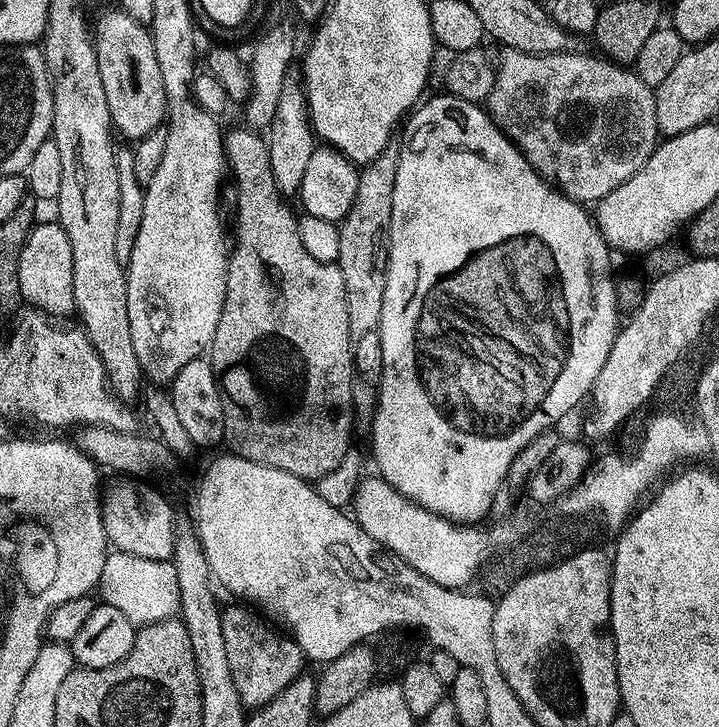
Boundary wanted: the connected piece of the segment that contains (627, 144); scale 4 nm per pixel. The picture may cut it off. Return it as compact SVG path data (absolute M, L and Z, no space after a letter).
M505 47L505 51L500 56L500 64L495 65L492 78L492 88L488 92L486 99L486 111L492 117L501 132L519 148L520 152L528 159L530 166L539 176L551 182L559 191L565 194L576 194L572 192L596 192L603 194L612 192L618 186L625 184L642 165L652 157L656 151L658 143L658 129L656 126L656 97L653 89L638 78L635 71L627 67L611 62L605 62L599 55L587 56L584 50L569 50L566 52L551 52L550 54L530 54L529 52L520 52L517 48Z

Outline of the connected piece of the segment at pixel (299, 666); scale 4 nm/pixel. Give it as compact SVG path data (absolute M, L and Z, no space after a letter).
M234 603L238 604L232 604L222 612L229 668L243 707L257 710L284 692L305 671L306 655L292 636L285 634L275 623L265 619L259 611L251 612L250 609L243 608L243 603Z

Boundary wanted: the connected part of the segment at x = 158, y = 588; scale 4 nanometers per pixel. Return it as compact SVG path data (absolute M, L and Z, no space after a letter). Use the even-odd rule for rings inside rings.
M119 550L107 553L99 587L104 588L103 599L106 603L122 610L129 618L141 616L141 621L144 622L171 617L181 603L178 578L172 562L138 558Z

